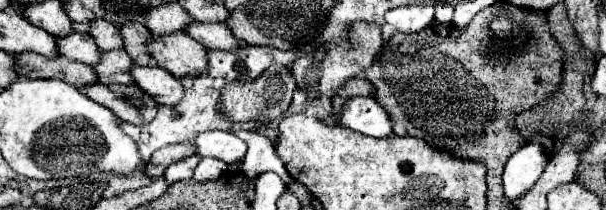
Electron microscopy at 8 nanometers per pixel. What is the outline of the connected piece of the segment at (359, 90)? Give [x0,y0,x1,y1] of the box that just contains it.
[333,77,375,109]

